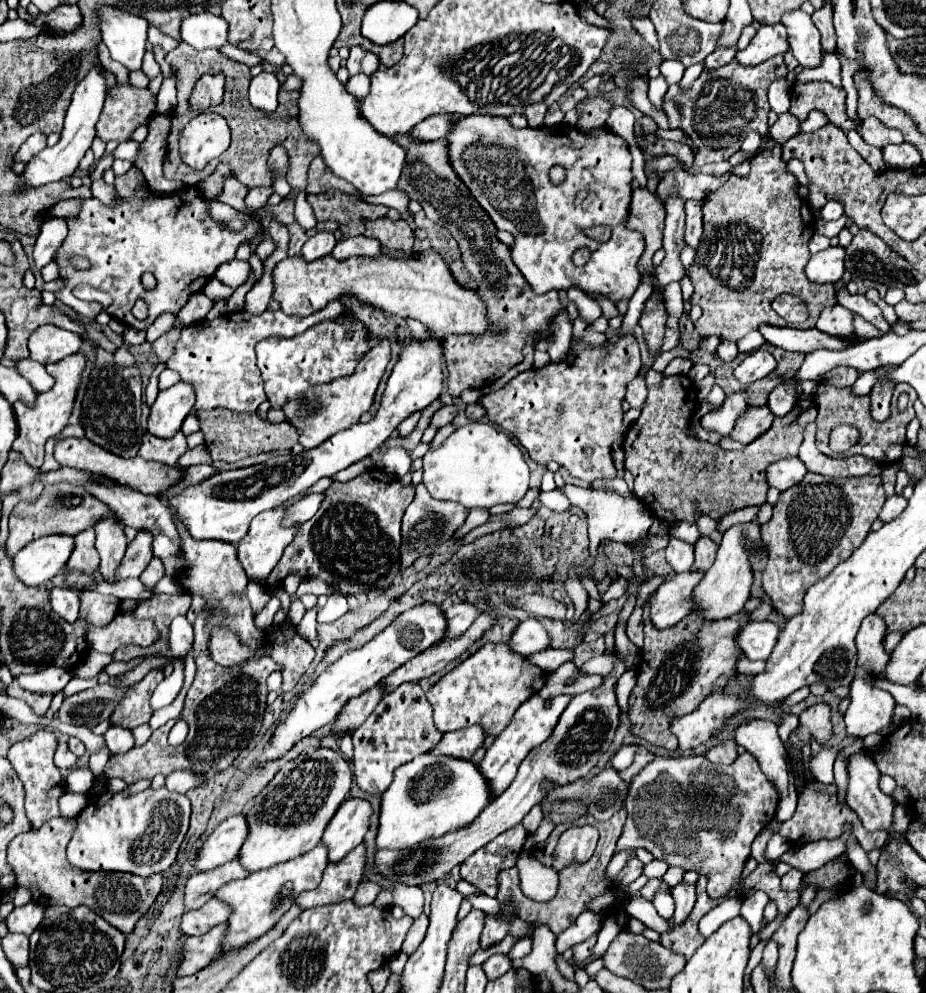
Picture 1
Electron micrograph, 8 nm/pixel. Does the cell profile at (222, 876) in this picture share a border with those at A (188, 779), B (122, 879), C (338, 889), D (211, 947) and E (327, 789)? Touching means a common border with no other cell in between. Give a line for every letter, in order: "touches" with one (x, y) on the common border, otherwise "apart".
A: apart
B: apart
C: apart
D: apart
E: touches (243, 866)

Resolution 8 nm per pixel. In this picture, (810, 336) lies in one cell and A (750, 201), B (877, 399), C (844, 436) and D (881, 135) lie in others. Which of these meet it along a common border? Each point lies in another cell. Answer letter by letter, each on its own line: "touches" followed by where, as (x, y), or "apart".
A: touches (767, 324)
B: apart
C: apart
D: apart

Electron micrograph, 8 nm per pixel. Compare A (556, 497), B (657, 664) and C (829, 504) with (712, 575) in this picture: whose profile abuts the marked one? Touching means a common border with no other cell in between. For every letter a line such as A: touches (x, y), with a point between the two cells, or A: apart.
A: apart
B: touches (717, 619)
C: touches (761, 533)

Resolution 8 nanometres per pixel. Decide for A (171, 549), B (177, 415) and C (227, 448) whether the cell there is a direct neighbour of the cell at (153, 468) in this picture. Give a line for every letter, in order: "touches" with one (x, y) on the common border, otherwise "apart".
A: touches (138, 491)
B: apart
C: apart

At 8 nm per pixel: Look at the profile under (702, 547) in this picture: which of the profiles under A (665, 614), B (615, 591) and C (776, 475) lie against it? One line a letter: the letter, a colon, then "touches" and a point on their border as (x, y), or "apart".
A: touches (698, 569)
B: apart
C: apart

